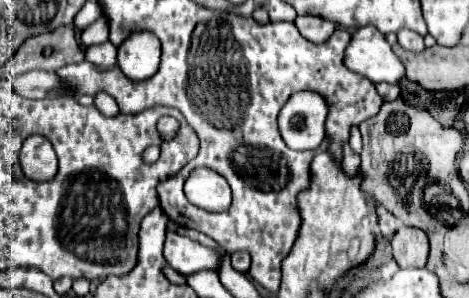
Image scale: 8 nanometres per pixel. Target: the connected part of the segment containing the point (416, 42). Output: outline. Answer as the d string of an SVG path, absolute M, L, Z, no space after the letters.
M399 30L399 44L407 50L413 50L413 52L421 52L425 48L423 44L423 36L419 36L417 32L411 32L411 30Z

